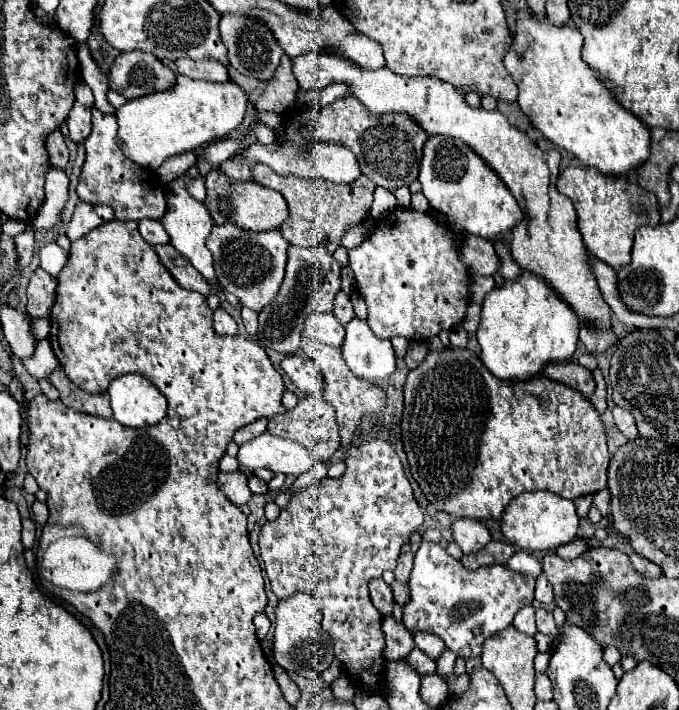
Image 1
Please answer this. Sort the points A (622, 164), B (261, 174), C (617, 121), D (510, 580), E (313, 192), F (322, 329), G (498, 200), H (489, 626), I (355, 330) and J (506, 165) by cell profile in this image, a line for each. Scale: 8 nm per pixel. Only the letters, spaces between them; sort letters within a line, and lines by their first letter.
A C
B E
D H
F
G
I
J

